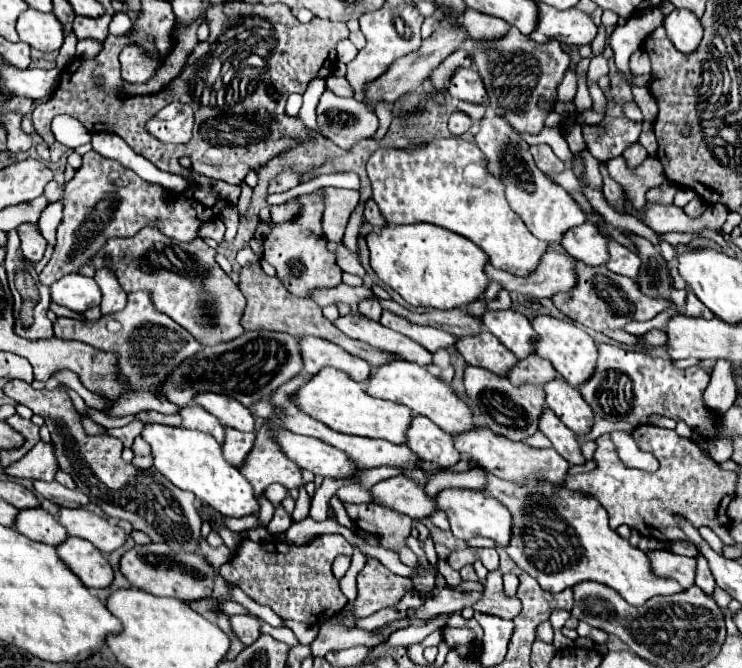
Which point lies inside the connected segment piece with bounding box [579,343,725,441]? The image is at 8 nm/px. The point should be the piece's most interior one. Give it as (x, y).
(629, 385)

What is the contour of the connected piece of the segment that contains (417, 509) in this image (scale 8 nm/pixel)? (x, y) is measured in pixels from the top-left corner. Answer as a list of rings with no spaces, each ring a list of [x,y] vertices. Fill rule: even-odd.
[[[397,475],[373,485],[377,505],[385,505],[395,511],[403,511],[411,519],[427,519],[439,511],[437,495],[427,495],[423,485],[417,485],[411,477]]]

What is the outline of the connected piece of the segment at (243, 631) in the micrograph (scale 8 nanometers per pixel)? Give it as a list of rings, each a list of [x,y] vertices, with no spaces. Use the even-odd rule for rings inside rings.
[[[233,615],[231,617],[231,627],[233,627],[235,635],[241,639],[243,645],[251,645],[261,635],[261,625],[251,615]]]

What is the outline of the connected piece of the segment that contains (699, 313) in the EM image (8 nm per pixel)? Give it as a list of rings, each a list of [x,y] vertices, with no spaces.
[[[693,293],[687,295],[687,305],[691,305],[685,313],[693,315],[693,317],[703,317],[703,319],[713,319],[715,315],[709,313],[709,309],[705,309],[705,305],[701,305],[701,301],[697,301],[697,297],[693,297]]]

